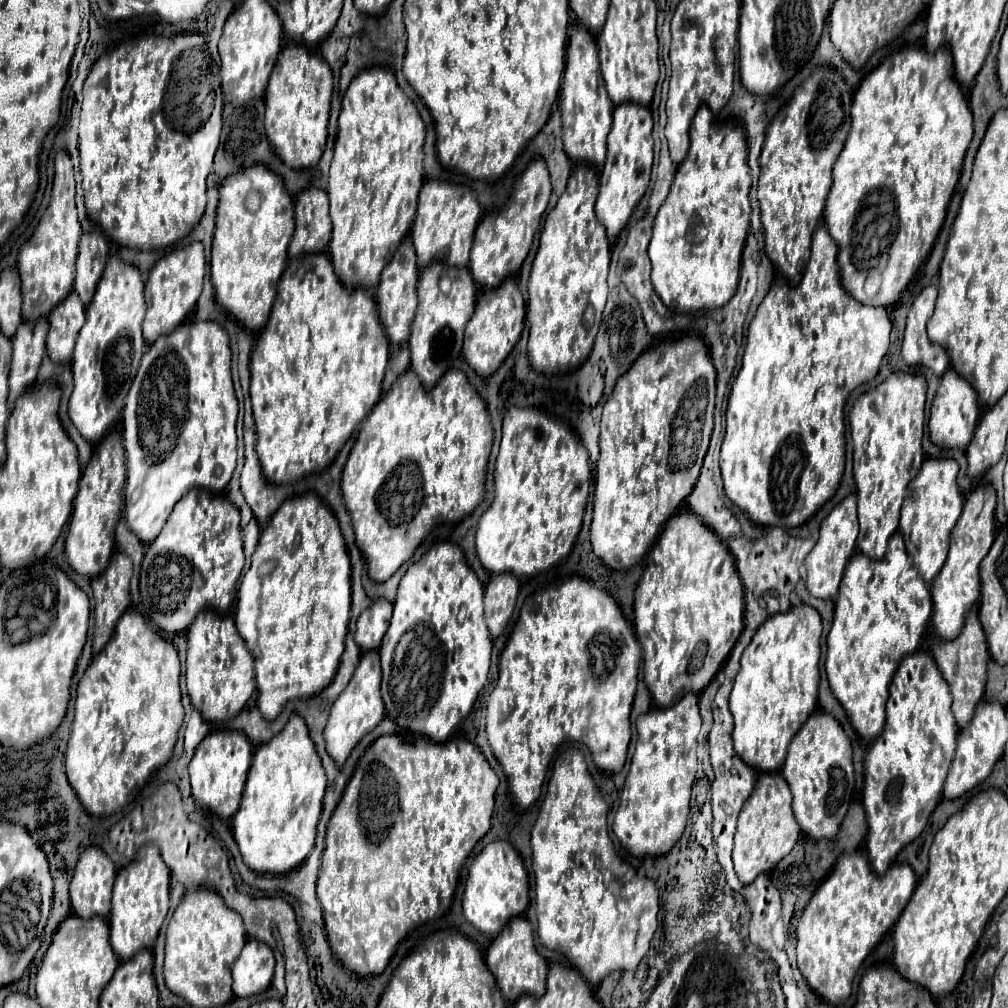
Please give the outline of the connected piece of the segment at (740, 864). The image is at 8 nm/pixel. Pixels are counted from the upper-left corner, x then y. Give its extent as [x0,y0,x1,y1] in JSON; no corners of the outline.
[733,771,801,883]

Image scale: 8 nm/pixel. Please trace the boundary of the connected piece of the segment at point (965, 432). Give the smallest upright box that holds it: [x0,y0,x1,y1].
[929,369,979,449]

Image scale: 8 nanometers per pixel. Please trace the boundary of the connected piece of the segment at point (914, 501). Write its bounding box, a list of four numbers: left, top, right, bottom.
[899,457,963,583]

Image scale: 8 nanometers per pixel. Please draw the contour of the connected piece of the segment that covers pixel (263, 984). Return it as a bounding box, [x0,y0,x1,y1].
[233,939,275,997]

